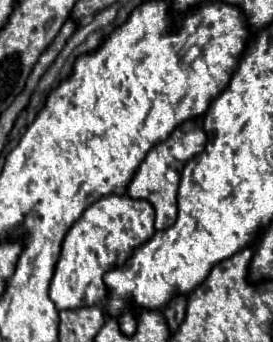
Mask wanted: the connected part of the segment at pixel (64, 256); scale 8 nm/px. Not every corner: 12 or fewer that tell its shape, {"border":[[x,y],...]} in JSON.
{"border":[[108,195],[64,237],[62,311],[100,305],[104,273],[154,233],[146,199]]}

